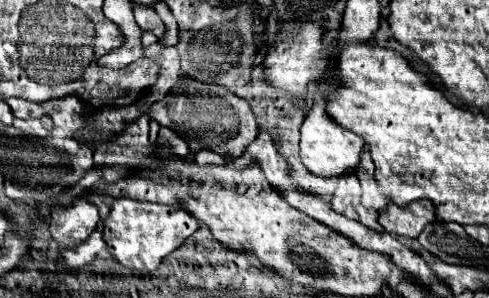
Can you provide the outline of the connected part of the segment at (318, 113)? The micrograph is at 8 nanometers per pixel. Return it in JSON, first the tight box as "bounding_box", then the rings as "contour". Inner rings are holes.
{"bounding_box":[301,78,365,178],"contour":[[[329,78],[325,82],[319,84],[319,88],[313,92],[313,106],[301,126],[301,160],[305,164],[305,168],[309,172],[313,172],[315,176],[325,176],[325,178],[331,178],[331,176],[345,176],[345,174],[351,174],[355,172],[355,168],[359,166],[359,156],[361,156],[361,150],[365,146],[365,142],[345,130],[345,128],[339,128],[325,112],[325,96],[327,92],[333,88],[335,84],[329,84]]]}

